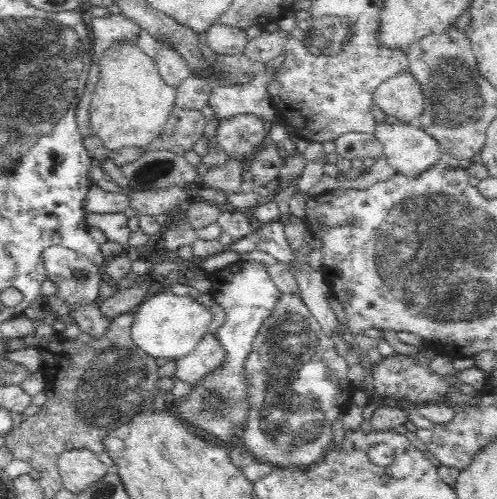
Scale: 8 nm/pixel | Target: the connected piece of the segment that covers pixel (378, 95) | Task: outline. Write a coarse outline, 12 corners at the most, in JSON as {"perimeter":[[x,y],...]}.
{"perimeter":[[409,70],[373,95],[387,116],[414,123],[424,114],[421,84]]}

